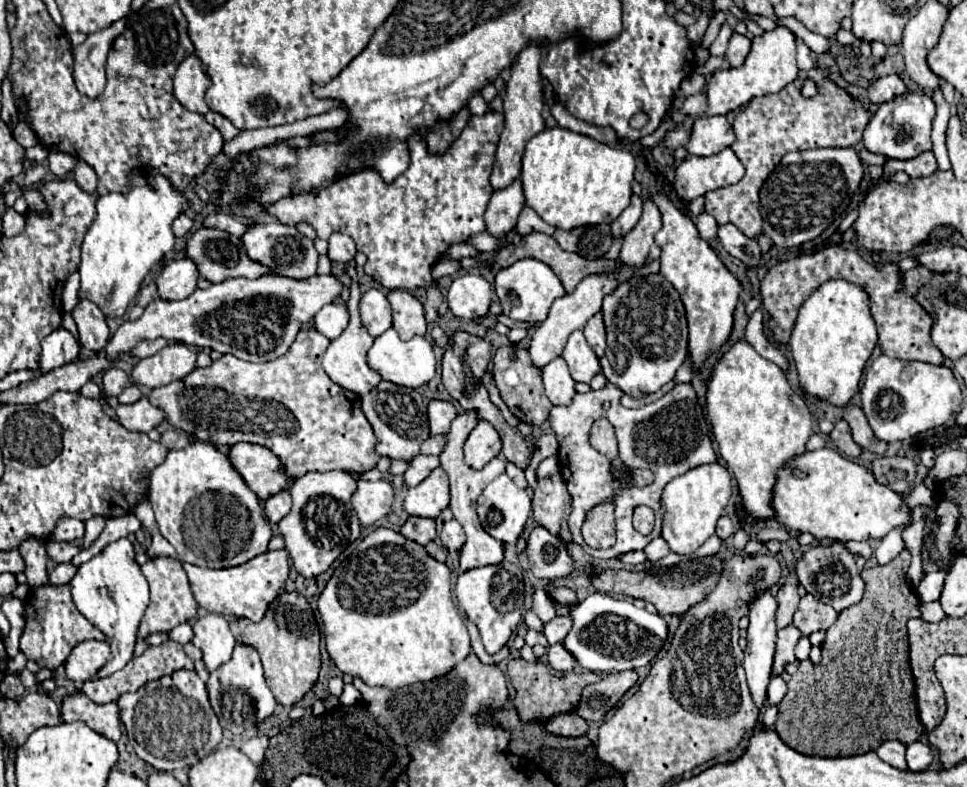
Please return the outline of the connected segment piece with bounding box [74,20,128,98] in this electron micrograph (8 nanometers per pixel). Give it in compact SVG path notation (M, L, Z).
M118 20L116 24L112 24L112 28L104 28L104 32L88 34L88 38L74 48L74 80L76 88L82 94L96 98L104 92L106 56L112 48L114 38L124 32L126 22L128 20Z

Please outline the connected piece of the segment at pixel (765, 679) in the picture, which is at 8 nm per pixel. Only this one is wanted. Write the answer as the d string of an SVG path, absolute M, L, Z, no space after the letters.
M764 592L760 598L756 598L750 604L750 626L748 626L748 646L744 650L744 670L748 678L748 688L752 692L752 700L762 710L766 706L766 688L772 678L772 662L774 662L774 650L776 650L776 598L770 592Z

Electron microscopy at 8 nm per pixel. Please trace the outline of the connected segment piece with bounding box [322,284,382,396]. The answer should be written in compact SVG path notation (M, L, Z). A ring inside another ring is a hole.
M352 284L350 286L350 300L348 300L348 310L350 310L350 324L348 328L336 338L330 342L324 358L322 358L322 368L324 372L330 376L332 382L336 382L338 386L342 386L344 390L350 390L358 396L364 396L368 394L372 388L376 388L380 384L380 374L374 372L368 362L366 362L366 352L370 350L374 338L368 334L368 330L362 326L360 322L360 316L358 316L358 302L360 302L360 290L358 290L358 284Z

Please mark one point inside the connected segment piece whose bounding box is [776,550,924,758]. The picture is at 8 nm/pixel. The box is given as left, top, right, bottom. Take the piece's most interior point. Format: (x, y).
(862, 693)

